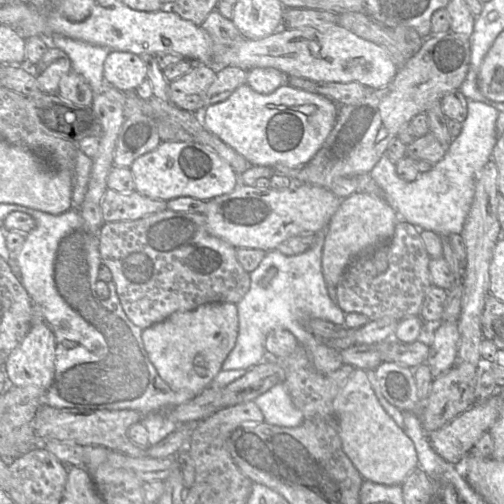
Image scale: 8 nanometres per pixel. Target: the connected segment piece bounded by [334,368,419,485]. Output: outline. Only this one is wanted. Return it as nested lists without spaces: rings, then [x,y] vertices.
[[[354,369],[334,399],[334,414],[342,449],[364,480],[401,485],[419,466],[414,443],[381,406],[365,370]]]

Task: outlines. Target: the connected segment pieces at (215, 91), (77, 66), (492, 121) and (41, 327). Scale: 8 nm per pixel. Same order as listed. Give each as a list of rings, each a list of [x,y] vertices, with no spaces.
[[[236,66],[216,68],[214,82],[204,99],[204,108],[227,99],[239,86],[246,84],[247,71]]]
[[[52,35],[46,39],[49,47],[59,48],[68,55],[71,69],[85,78],[94,95],[103,93],[104,85],[108,85],[103,77],[108,49],[62,35]]]
[[[468,100],[468,113],[462,123],[461,133],[447,147],[442,160],[436,163],[430,171],[420,173],[418,178],[412,182],[399,178],[396,165],[386,155],[383,155],[370,172],[373,180],[383,191],[383,199],[397,212],[401,219],[414,225],[420,231],[428,230],[439,236],[448,237],[451,234],[460,234],[474,199],[478,176],[485,164],[492,159],[493,148],[499,138],[496,130],[498,114],[498,110],[486,103]]]
[[[46,322],[31,326],[21,343],[11,352],[2,366],[7,385],[36,388],[46,393],[51,385],[55,370],[55,337]]]

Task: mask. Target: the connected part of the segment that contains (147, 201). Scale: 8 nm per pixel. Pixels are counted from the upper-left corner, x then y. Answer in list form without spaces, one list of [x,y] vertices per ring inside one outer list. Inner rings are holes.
[[[107,189],[101,201],[104,223],[131,221],[167,209],[167,201],[152,199],[137,191],[117,192]]]

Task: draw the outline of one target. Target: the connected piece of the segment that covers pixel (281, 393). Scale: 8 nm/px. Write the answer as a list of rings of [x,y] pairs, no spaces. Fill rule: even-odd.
[[[283,383],[273,386],[253,401],[267,424],[296,427],[304,420],[303,413],[295,407]]]

